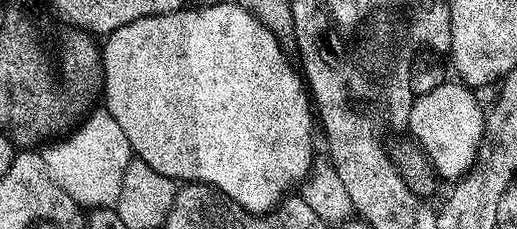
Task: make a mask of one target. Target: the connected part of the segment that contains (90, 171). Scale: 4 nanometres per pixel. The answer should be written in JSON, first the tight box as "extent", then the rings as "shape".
{"extent":[42,109,134,209],"shape":[[[107,109],[99,110],[94,112],[69,139],[64,139],[61,143],[49,142],[49,147],[43,148],[42,151],[44,167],[49,177],[84,209],[115,208],[122,193],[128,163],[134,159],[126,141],[126,133],[122,133],[118,121],[110,117]]]}

